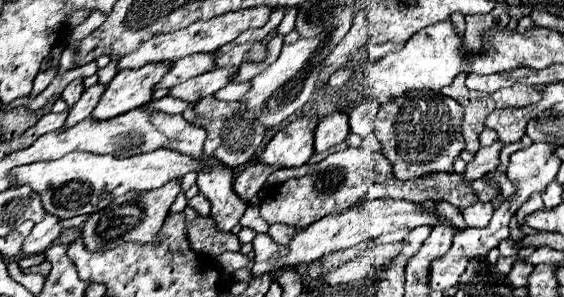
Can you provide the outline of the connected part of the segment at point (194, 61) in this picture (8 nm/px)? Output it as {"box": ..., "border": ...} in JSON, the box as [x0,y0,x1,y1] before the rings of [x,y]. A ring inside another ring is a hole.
{"box":[153,54,215,100],"border":[[[195,54],[195,56],[185,56],[177,62],[171,62],[171,70],[153,88],[153,100],[161,98],[159,90],[181,84],[183,80],[195,78],[199,74],[205,74],[205,72],[213,70],[213,68],[215,68],[215,58],[211,54]]]}

